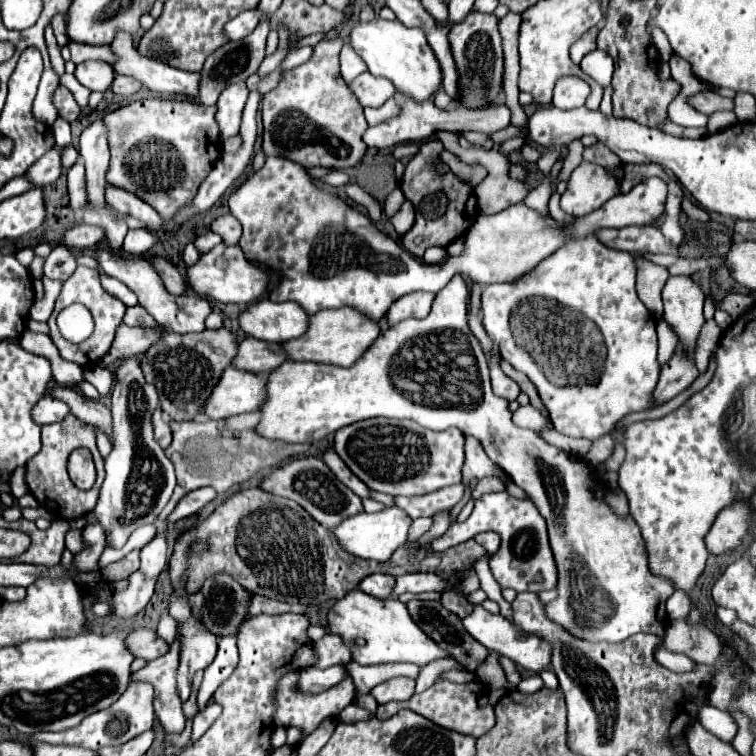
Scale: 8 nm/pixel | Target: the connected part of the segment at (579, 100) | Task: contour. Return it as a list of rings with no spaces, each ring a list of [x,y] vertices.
[[[565,76],[557,80],[555,92],[553,92],[553,106],[561,110],[569,108],[579,108],[585,104],[587,96],[591,94],[589,84],[577,76]]]

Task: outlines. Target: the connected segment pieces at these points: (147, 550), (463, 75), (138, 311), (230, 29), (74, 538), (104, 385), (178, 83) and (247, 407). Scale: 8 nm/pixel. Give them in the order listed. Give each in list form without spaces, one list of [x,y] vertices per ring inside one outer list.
[[[167,528],[159,530],[157,536],[141,550],[141,572],[145,576],[157,576],[165,566],[167,566],[167,554],[169,554],[169,544],[167,544]]]
[[[469,12],[469,16],[453,26],[447,34],[451,54],[457,66],[457,106],[479,110],[489,108],[501,102],[503,98],[503,72],[505,72],[505,58],[501,46],[501,34],[497,30],[497,18],[493,14],[479,14]]]
[[[141,306],[127,308],[123,322],[125,322],[125,324],[141,324],[141,326],[149,326],[149,328],[155,328],[155,326],[157,326],[157,322],[153,322],[153,318],[149,318],[147,310],[141,308]]]
[[[247,10],[247,12],[241,12],[237,18],[229,20],[223,28],[227,42],[237,42],[237,40],[249,36],[253,32],[253,28],[257,26],[259,18],[261,18],[259,10]]]
[[[69,530],[65,536],[65,546],[75,554],[83,548],[83,540],[81,540],[81,530]]]
[[[100,366],[86,367],[83,370],[84,378],[86,381],[91,383],[101,396],[107,396],[111,392],[114,384],[114,374],[110,372],[107,368]]]
[[[119,34],[117,42],[111,44],[111,50],[117,58],[113,62],[115,74],[125,74],[141,80],[149,90],[159,92],[159,96],[173,96],[173,94],[185,94],[185,96],[197,96],[197,84],[199,74],[185,72],[179,68],[173,68],[165,62],[151,60],[141,56],[133,46],[129,34]]]
[[[227,368],[215,386],[203,414],[219,420],[243,412],[255,412],[265,404],[265,382],[261,374]]]

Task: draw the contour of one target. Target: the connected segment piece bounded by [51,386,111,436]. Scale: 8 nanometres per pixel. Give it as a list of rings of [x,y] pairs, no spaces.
[[[53,388],[51,392],[53,398],[59,398],[63,402],[69,402],[73,414],[79,418],[79,420],[85,420],[85,422],[93,422],[97,426],[101,426],[105,430],[105,434],[109,436],[111,432],[111,410],[109,406],[105,404],[105,398],[99,398],[99,400],[89,400],[85,396],[81,396],[77,390],[73,388]]]

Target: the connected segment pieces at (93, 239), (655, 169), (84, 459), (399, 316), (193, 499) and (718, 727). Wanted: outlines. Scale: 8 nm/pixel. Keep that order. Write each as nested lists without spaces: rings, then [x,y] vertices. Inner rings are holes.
[[[79,224],[65,234],[65,244],[75,248],[93,248],[101,242],[105,242],[105,230],[101,230],[99,226]]]
[[[623,164],[623,192],[629,192],[645,176],[659,176],[667,180],[665,170],[657,164]]]
[[[73,450],[69,456],[69,478],[79,490],[89,490],[95,484],[95,466],[89,450]]]
[[[413,292],[413,294],[405,294],[401,296],[397,302],[393,302],[393,306],[387,312],[387,320],[389,324],[397,324],[405,318],[425,318],[431,310],[435,294],[429,292]]]
[[[199,488],[199,490],[195,490],[195,492],[189,492],[179,504],[177,504],[177,508],[173,510],[173,514],[167,518],[169,522],[179,522],[179,520],[183,520],[183,518],[187,518],[187,516],[193,516],[193,514],[197,514],[203,506],[207,506],[211,500],[215,500],[215,496],[217,496],[217,492],[213,490],[213,488]]]
[[[709,704],[701,706],[697,720],[699,720],[709,732],[727,743],[732,742],[738,730],[735,720],[729,718],[727,712],[721,712],[721,710],[717,710],[717,708],[709,706]]]

